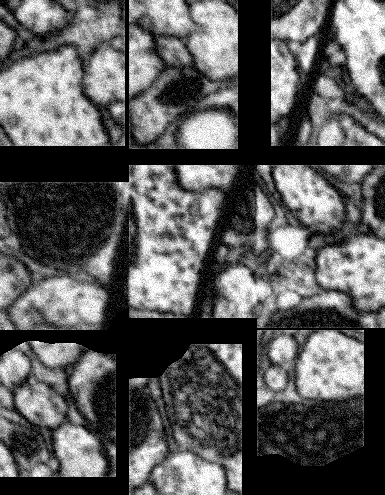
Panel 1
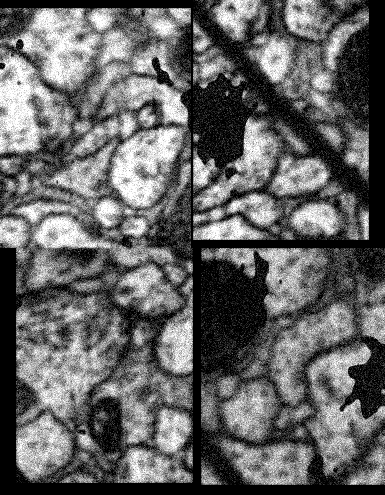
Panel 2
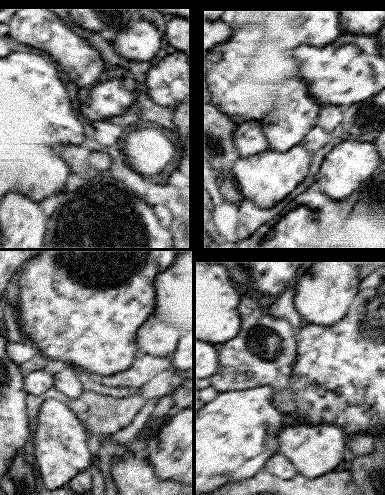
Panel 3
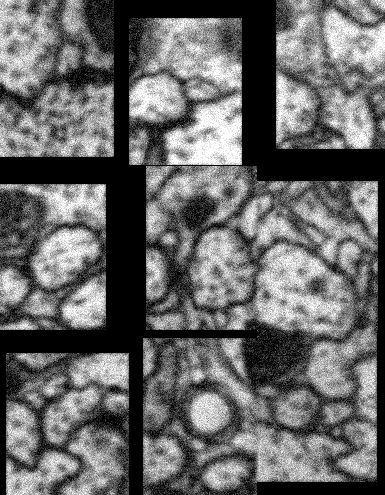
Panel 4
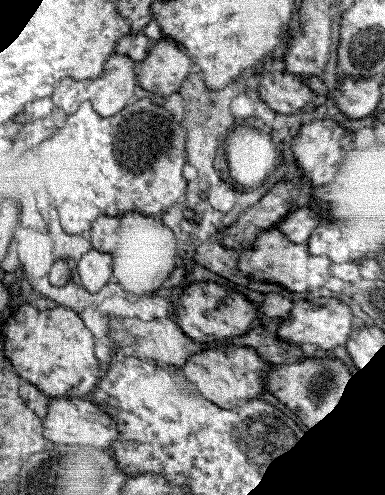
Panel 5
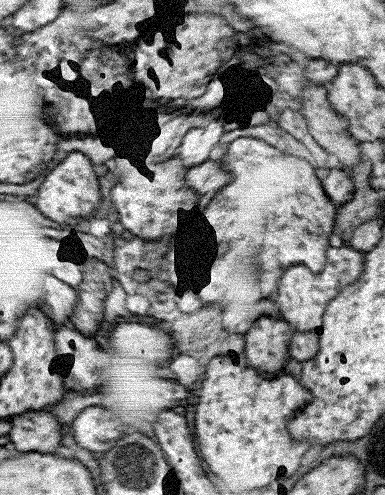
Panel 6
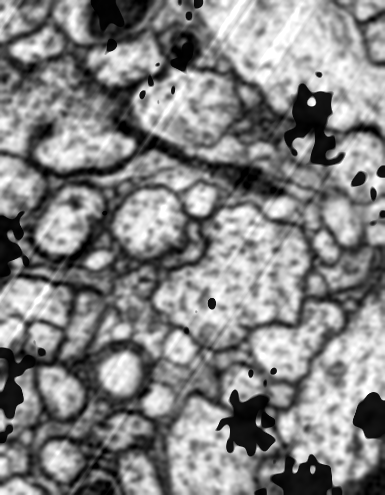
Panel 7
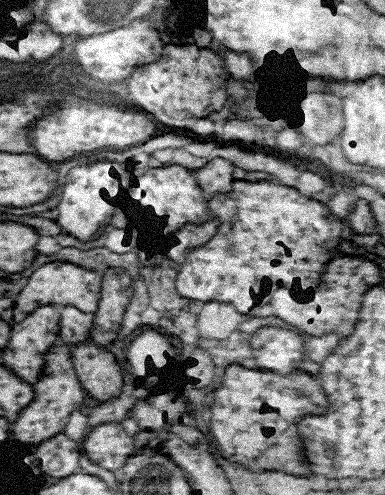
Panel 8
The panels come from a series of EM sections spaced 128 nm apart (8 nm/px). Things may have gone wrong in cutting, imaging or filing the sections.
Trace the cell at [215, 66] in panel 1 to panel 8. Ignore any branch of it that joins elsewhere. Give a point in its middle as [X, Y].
[59, 283]

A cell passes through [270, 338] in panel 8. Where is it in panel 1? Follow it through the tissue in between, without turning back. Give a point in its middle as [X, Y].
[112, 76]

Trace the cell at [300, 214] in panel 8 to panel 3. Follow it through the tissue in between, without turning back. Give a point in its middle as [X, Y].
[82, 298]

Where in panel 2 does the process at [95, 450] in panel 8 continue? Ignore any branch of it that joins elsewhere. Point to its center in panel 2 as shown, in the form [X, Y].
[312, 218]

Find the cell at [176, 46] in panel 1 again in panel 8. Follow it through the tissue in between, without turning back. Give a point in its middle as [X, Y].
[76, 327]

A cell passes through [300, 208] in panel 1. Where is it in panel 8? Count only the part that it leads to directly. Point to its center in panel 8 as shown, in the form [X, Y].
[91, 193]

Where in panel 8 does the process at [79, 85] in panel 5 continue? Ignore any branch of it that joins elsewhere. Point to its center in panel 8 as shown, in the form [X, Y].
[334, 307]

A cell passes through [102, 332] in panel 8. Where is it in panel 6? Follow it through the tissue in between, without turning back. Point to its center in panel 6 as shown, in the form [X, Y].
[98, 280]

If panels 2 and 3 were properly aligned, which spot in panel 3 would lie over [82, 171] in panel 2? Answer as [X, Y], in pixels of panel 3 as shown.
[111, 422]

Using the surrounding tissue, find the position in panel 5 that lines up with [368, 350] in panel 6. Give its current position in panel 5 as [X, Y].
[87, 17]

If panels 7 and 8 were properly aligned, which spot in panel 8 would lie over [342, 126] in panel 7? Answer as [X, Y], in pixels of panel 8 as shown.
[360, 82]

